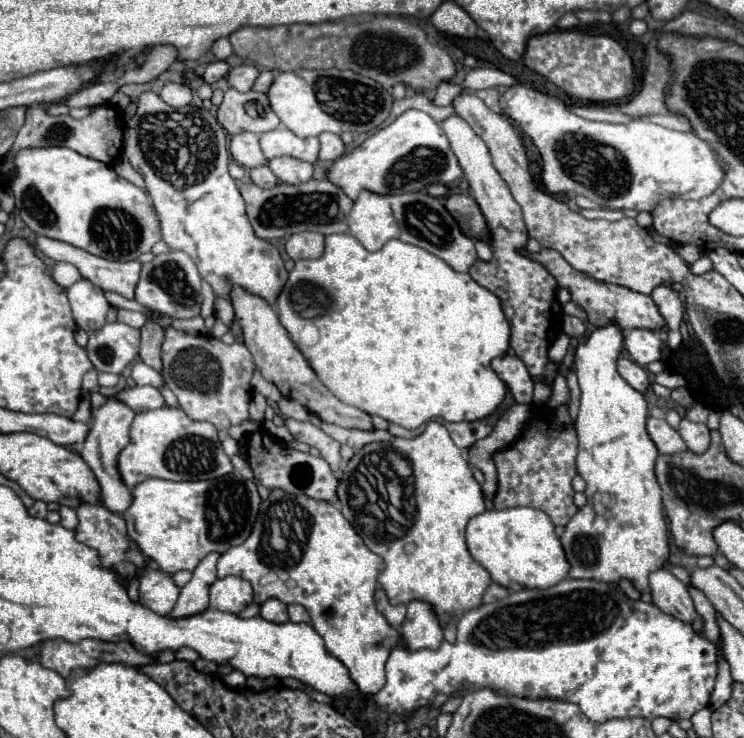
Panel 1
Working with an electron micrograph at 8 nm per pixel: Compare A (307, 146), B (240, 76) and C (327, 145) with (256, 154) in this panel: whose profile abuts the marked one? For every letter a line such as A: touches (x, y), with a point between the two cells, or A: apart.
A: touches (261, 149)
B: apart
C: apart

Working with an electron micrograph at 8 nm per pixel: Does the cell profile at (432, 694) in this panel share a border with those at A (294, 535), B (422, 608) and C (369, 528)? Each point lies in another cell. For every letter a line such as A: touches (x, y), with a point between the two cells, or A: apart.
A: touches (384, 671)
B: touches (420, 648)
C: touches (470, 608)

